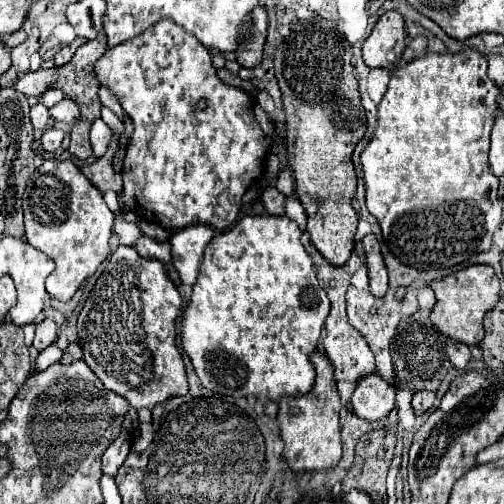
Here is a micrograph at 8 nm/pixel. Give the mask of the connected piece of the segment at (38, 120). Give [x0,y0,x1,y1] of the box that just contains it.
[31,103,51,129]

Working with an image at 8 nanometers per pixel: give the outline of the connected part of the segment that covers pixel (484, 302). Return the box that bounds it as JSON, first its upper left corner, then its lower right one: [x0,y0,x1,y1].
[429,265,499,345]

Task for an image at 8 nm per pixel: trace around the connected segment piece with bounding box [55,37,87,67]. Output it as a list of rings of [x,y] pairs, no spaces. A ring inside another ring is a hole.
[[[77,37],[77,39],[73,39],[67,47],[63,47],[57,55],[55,55],[55,65],[57,67],[61,67],[61,65],[65,65],[65,63],[69,63],[71,61],[71,57],[73,57],[73,53],[83,45],[83,43],[87,43],[83,37]]]

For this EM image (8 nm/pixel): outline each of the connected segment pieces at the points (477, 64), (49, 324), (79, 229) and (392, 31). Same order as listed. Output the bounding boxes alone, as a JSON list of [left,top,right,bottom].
[[363,49,501,269],[33,319,57,351],[25,159,113,301],[363,11,405,71]]

